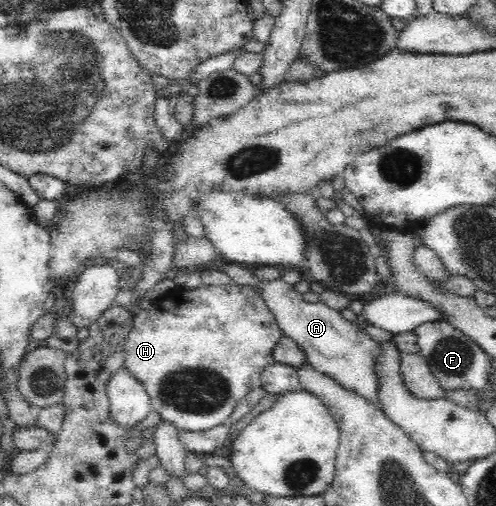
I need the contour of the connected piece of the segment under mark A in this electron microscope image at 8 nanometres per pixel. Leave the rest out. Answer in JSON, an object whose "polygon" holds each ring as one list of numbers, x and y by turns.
{"polygon":[[231,262,216,267,216,270,224,270,230,276,232,283,241,286,254,287,270,312,275,317,282,334,293,341,302,349,307,357,307,363,314,370,334,378,345,389,359,393,371,403,381,409,377,400,377,378,373,376,374,355,378,353,378,343,366,333,362,333,352,321,340,316,340,311,330,308,320,302,306,303,302,295,294,289,294,284,284,283,280,279,276,281,260,281,252,273,252,269,244,269,242,264]]}

